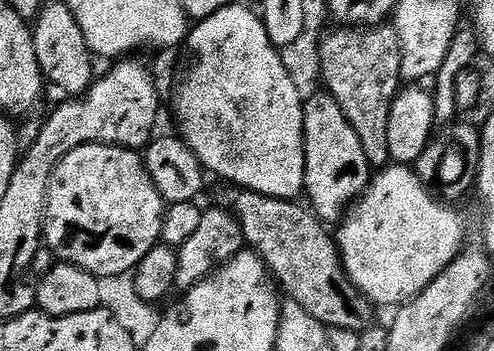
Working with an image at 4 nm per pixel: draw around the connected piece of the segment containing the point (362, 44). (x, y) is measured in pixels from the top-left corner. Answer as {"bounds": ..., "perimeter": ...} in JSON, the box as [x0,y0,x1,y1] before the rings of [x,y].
{"bounds":[321,25,402,168],"perimeter":[[[371,25],[369,28],[338,28],[335,34],[327,33],[321,39],[322,78],[326,81],[329,97],[340,104],[346,114],[346,119],[354,129],[354,134],[360,136],[360,144],[366,153],[367,163],[374,168],[382,168],[391,161],[388,148],[388,120],[394,99],[400,93],[402,48],[398,39],[398,31],[393,25]]]}

